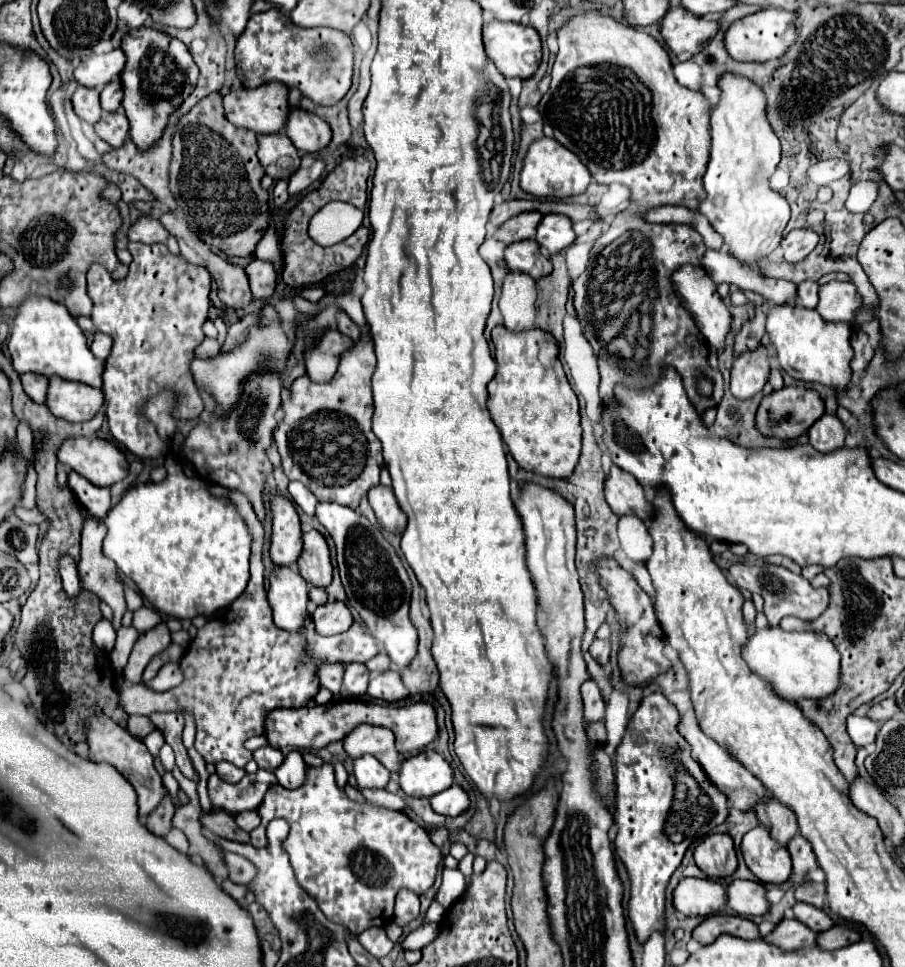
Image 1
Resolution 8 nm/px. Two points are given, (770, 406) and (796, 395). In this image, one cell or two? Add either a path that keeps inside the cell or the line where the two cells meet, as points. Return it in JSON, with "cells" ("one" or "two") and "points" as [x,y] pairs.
{"cells":"one","points":[[781,395]]}

